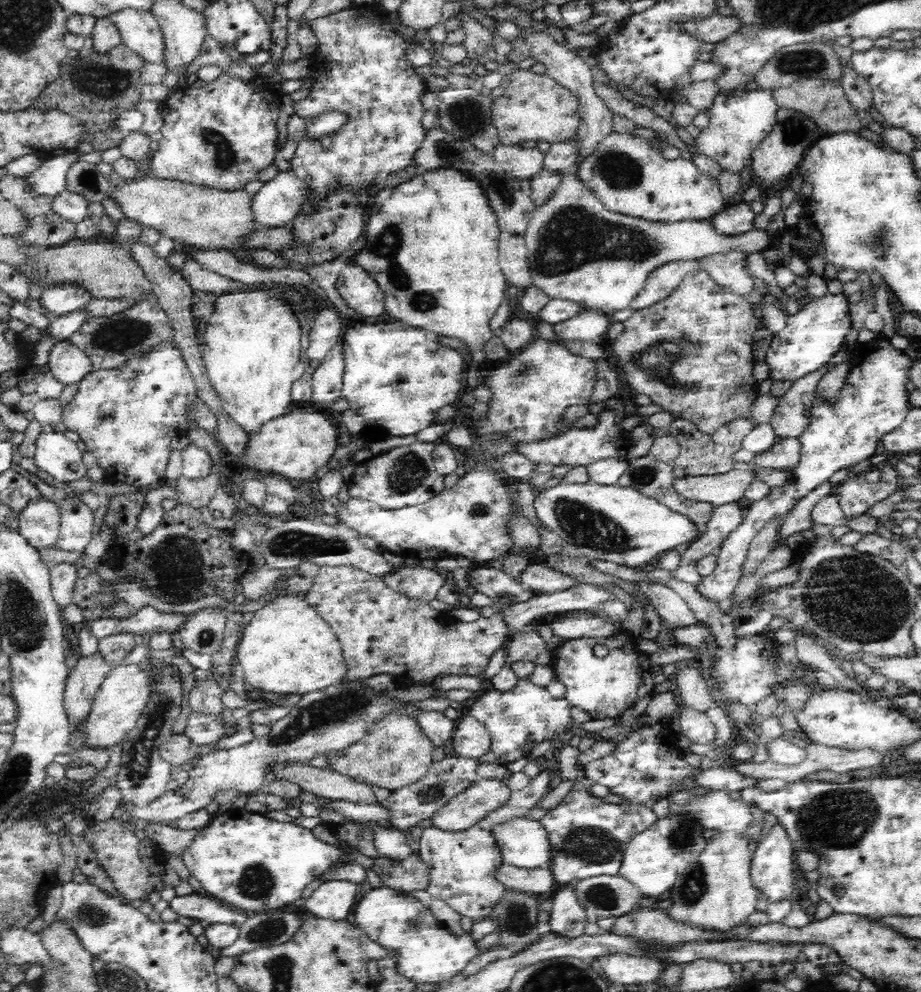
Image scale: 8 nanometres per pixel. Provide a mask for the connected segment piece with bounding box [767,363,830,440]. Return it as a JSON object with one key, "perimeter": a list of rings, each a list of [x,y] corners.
{"perimeter":[[[830,365],[809,372],[804,378],[788,388],[786,394],[778,399],[778,404],[770,416],[767,424],[770,424],[774,435],[778,440],[786,437],[798,438],[804,428],[808,426],[808,414],[806,408],[812,404],[814,393],[820,380],[830,372]]]}

